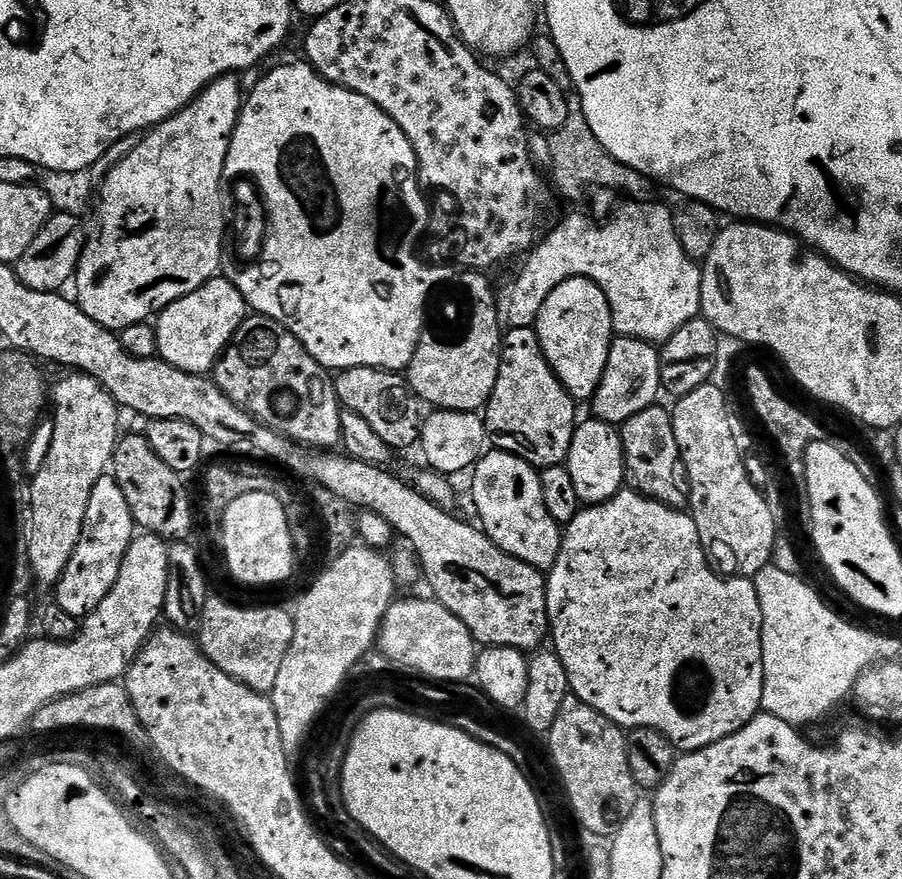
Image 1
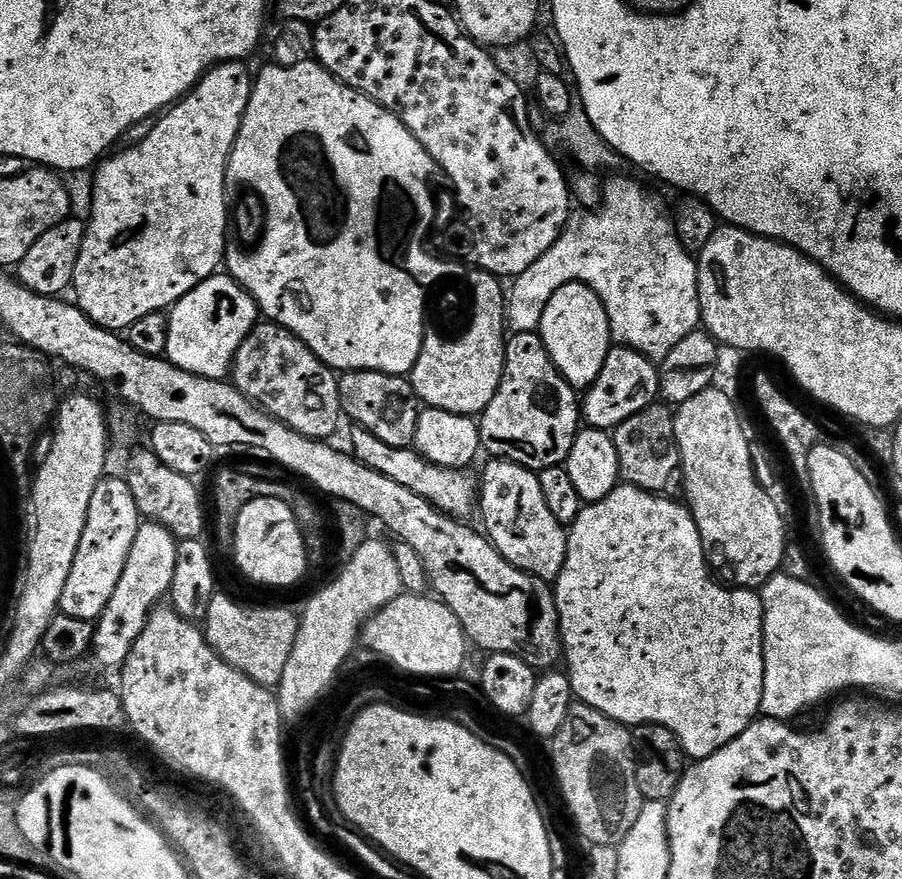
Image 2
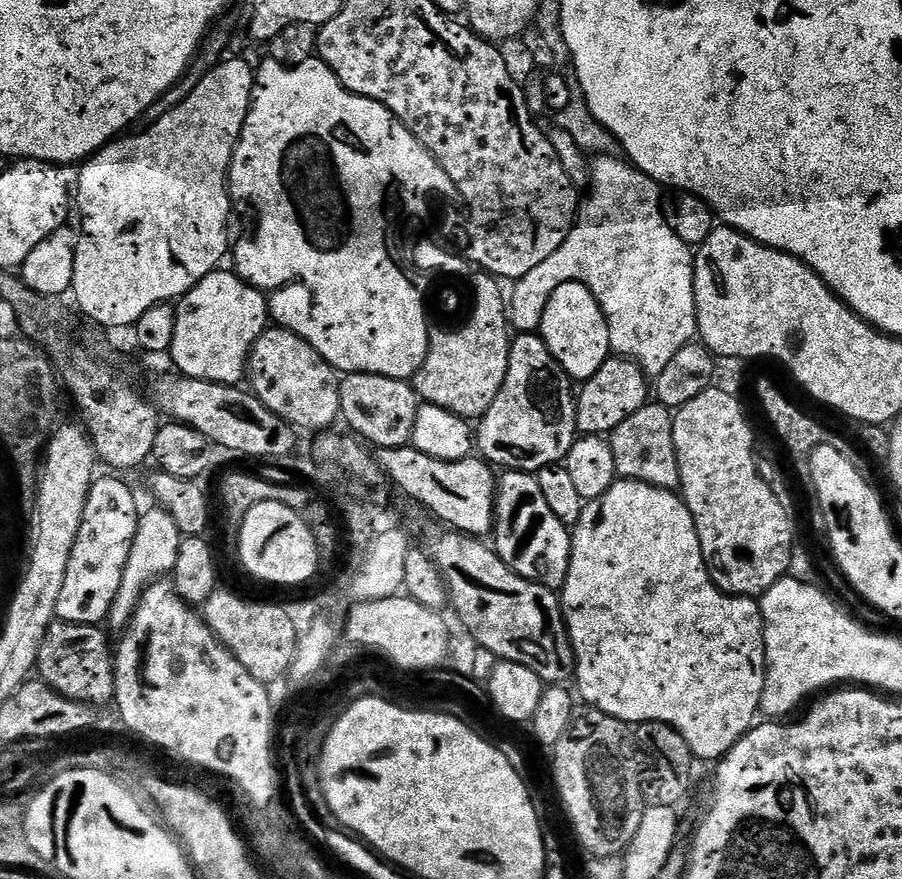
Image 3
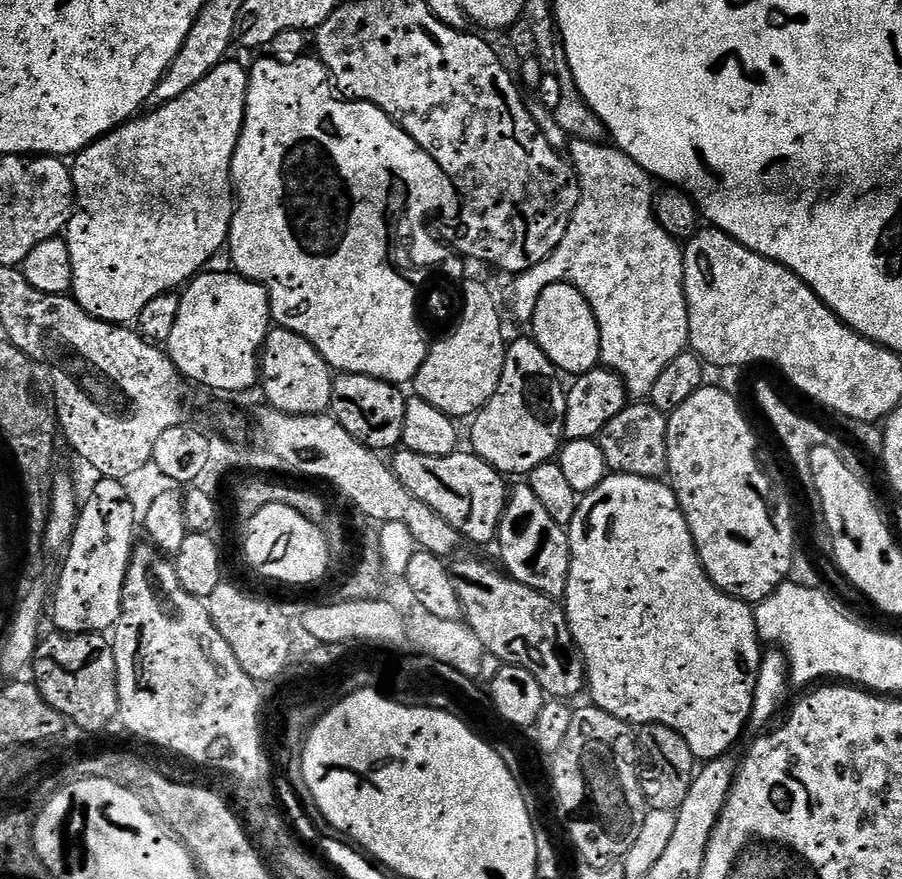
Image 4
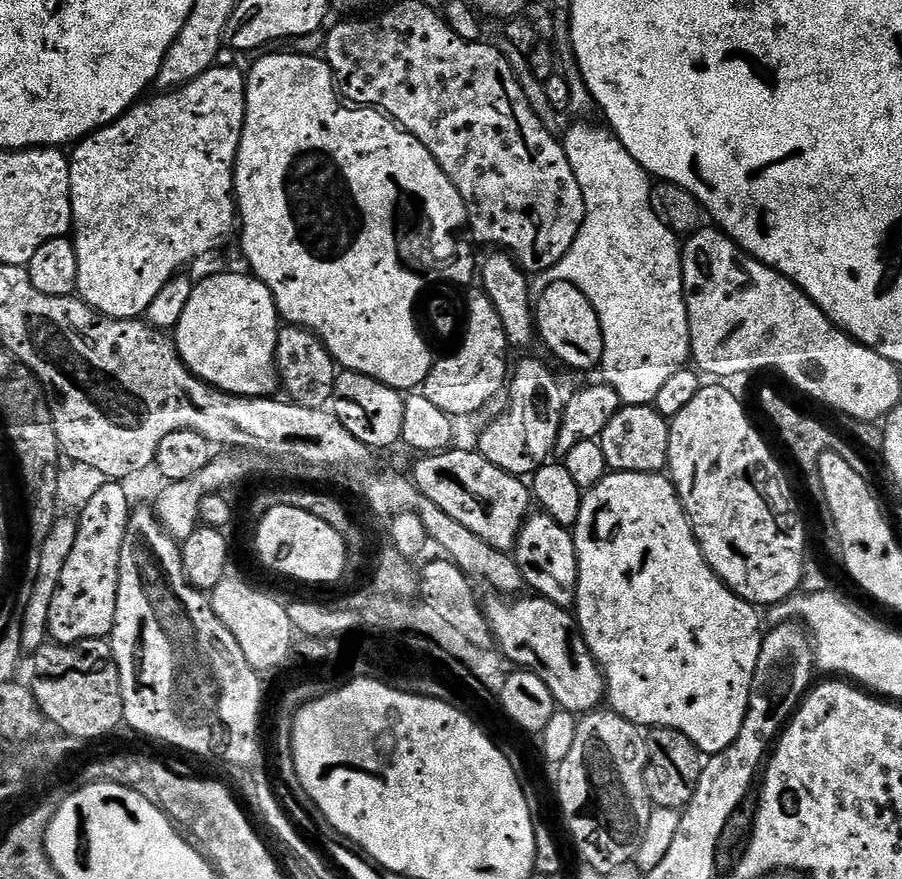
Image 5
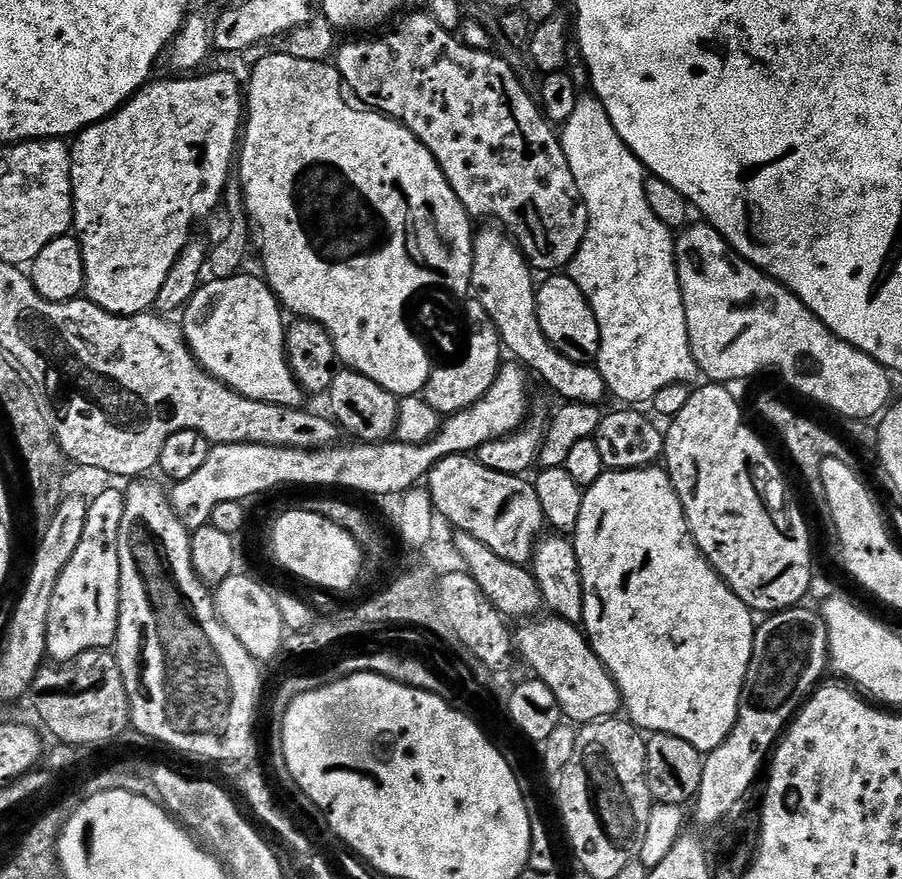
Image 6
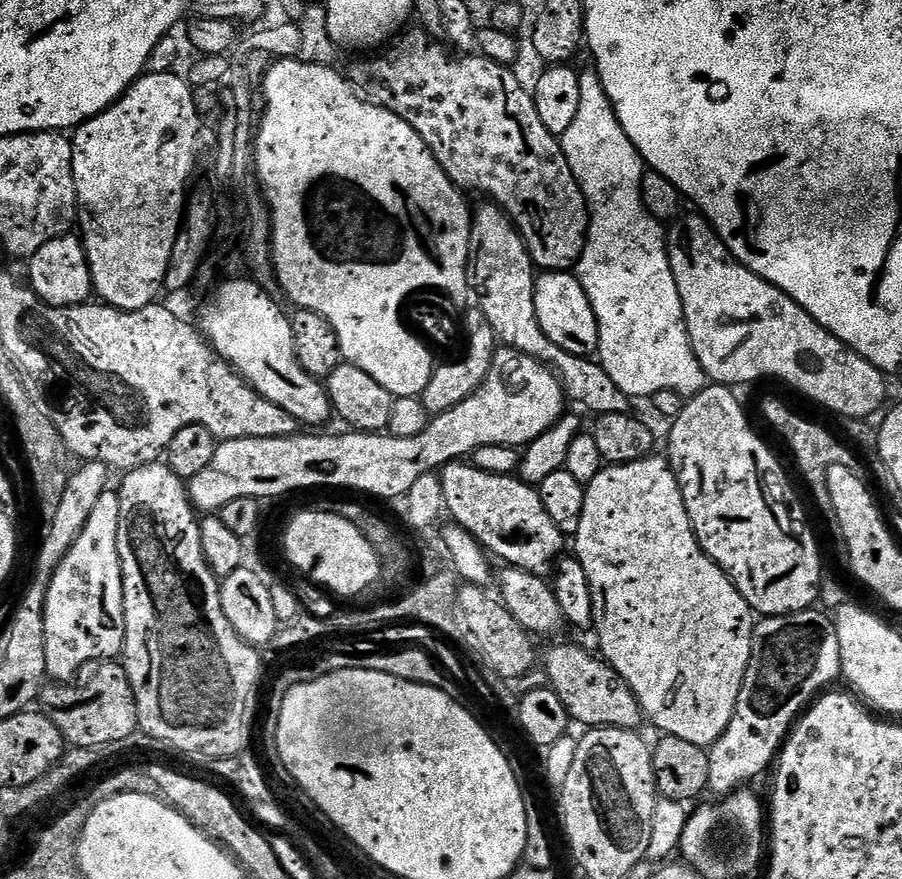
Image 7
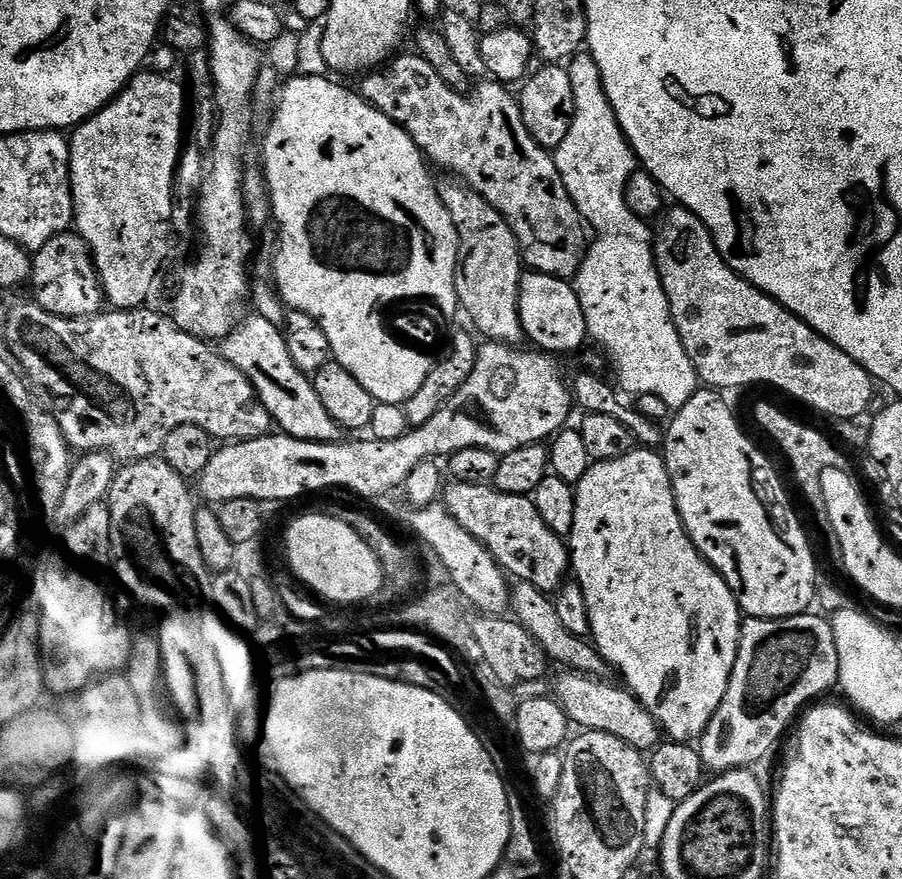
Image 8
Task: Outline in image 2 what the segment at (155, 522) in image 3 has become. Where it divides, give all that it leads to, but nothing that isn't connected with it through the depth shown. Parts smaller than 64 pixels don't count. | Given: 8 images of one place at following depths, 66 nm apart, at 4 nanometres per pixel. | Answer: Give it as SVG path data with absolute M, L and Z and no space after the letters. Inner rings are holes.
M141 523L138 538L134 538L134 546L130 546L130 558L126 558L122 578L118 578L118 587L115 588L110 602L106 602L106 610L102 610L99 620L94 624L90 656L91 659L96 659L98 667L113 670L124 667L148 616L163 601L160 599L163 596L165 599L172 591L177 543L172 532L160 524Z

